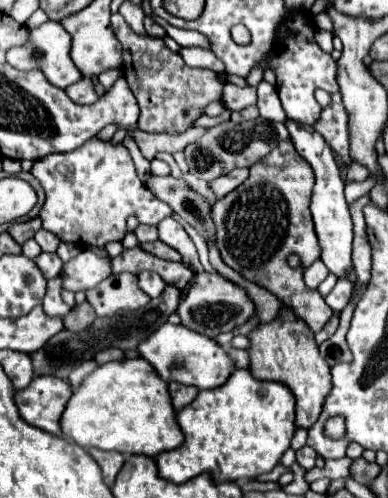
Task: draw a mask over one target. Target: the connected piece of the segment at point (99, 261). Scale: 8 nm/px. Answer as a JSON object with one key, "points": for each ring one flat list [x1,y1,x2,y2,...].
{"points":[[81,250,73,260,63,266,63,288,77,292,95,288,107,276,111,276,111,262,93,250]]}

